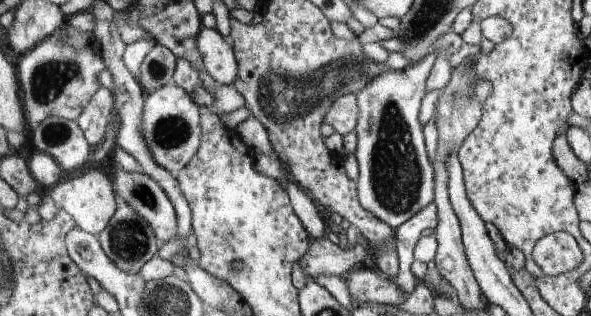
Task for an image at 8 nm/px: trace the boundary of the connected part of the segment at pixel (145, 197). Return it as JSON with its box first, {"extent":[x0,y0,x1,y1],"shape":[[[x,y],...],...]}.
{"extent":[113,169,178,242],"shape":[[[120,169],[113,178],[115,198],[123,198],[131,208],[135,208],[152,225],[157,238],[163,242],[174,241],[178,218],[168,194],[146,173]]]}

